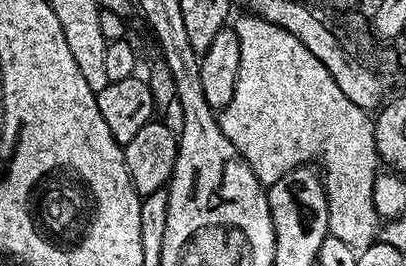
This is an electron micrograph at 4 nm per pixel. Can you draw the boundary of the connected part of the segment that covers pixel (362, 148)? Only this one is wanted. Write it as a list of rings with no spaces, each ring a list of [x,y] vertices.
[[[244,16],[235,22],[241,52],[239,75],[231,103],[219,113],[223,135],[231,139],[266,187],[321,153],[320,168],[329,204],[329,236],[343,239],[352,249],[366,249],[379,237],[373,198],[375,179],[379,176],[374,118],[339,91],[327,67],[291,31],[275,27],[275,23],[267,23],[261,17]]]

